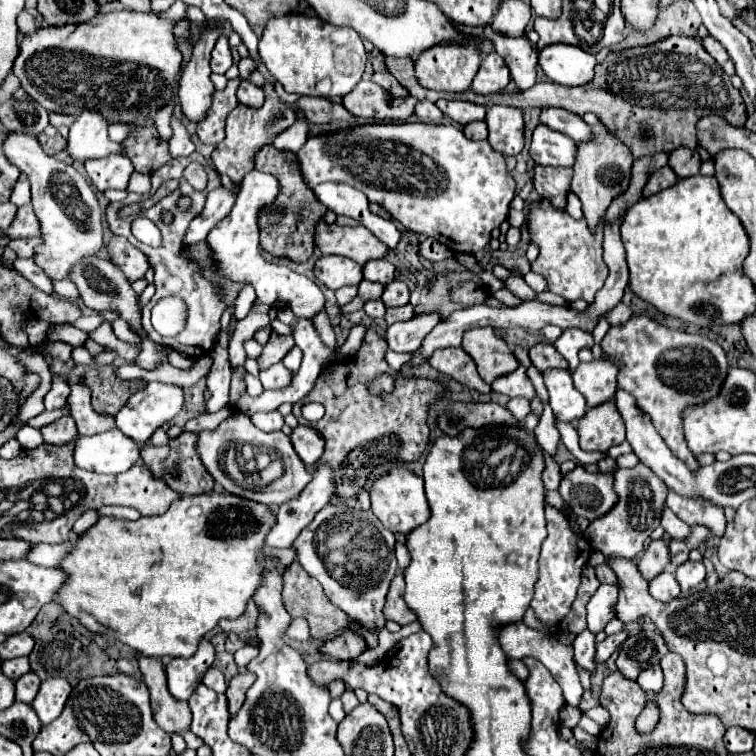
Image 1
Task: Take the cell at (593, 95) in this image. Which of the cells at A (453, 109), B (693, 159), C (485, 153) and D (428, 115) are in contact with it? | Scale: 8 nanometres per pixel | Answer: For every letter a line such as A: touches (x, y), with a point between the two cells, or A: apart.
A: touches (462, 100)
B: touches (683, 146)
C: apart
D: touches (428, 100)

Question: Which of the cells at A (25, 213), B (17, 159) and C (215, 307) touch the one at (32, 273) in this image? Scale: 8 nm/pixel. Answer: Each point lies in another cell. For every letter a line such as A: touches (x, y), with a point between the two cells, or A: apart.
A: apart
B: touches (41, 269)
C: apart

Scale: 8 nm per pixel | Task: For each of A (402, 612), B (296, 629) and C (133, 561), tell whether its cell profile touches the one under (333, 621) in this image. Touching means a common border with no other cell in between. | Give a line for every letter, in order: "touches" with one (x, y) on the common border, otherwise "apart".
A: apart
B: touches (307, 622)
C: touches (288, 566)

